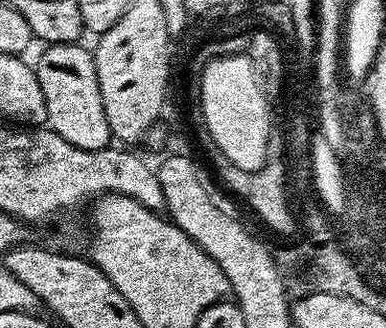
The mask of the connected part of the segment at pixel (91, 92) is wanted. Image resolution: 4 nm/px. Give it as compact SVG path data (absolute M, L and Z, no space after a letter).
M48 44L39 57L39 65L34 66L37 79L41 83L41 95L45 95L47 108L46 124L65 143L81 147L85 151L108 148L113 138L111 128L105 119L105 107L101 99L101 87L97 83L95 59L90 48L82 49L82 44Z

